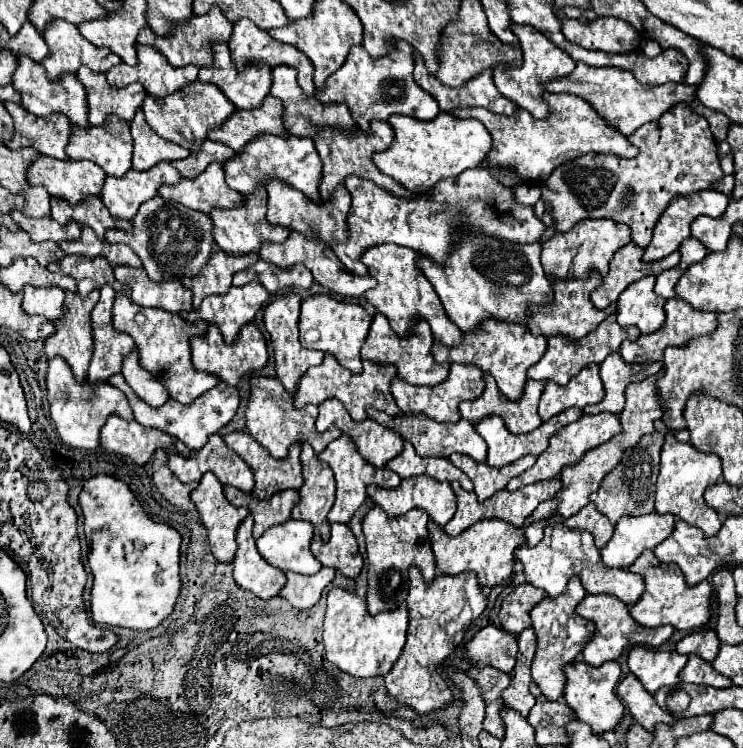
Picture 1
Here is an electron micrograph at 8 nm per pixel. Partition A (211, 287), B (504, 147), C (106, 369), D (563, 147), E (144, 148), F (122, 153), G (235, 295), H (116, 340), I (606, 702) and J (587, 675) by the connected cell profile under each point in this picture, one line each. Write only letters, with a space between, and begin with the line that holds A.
A
B D
C H
E
F
G
I J

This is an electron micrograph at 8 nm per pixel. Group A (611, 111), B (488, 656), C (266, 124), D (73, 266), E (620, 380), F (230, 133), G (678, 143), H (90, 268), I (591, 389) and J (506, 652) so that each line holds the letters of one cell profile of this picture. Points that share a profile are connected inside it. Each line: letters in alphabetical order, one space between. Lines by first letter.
A
B J
C F
D H
E
G
I

